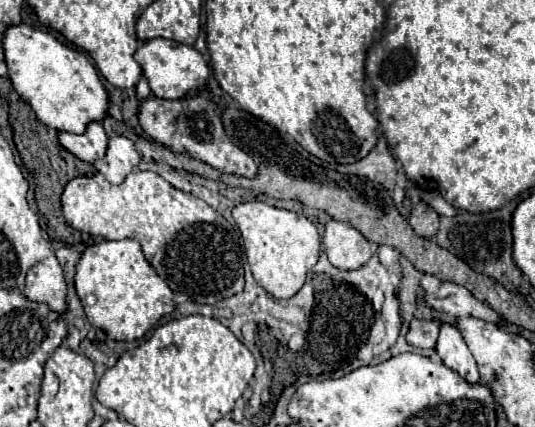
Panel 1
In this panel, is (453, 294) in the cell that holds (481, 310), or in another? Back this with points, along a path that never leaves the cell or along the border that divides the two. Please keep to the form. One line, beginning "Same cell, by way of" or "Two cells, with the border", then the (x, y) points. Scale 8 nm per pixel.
Same cell, by way of (466, 303)

